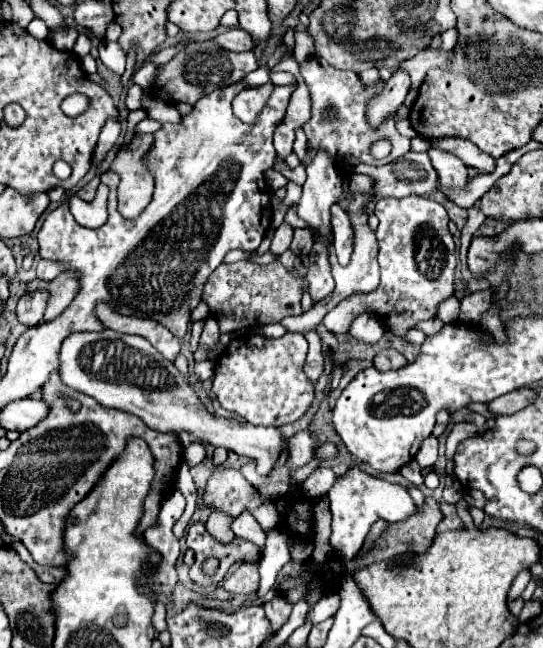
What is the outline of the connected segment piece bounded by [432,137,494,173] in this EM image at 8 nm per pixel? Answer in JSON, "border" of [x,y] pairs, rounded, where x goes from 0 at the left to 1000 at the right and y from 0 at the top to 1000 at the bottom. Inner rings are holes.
{"border":[[[818,211],[818,215],[799,215],[796,224],[803,230],[818,230],[818,233],[840,239],[862,258],[873,258],[880,264],[902,267],[906,258],[910,258],[910,242],[884,233],[869,218],[858,218],[858,215],[847,215],[847,211]]]}

